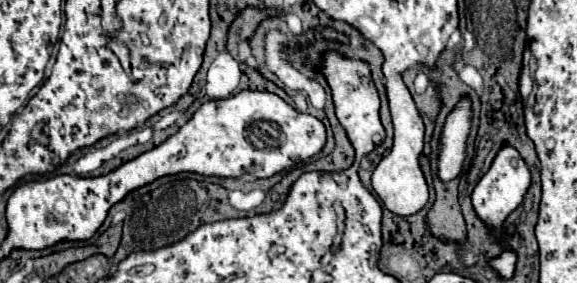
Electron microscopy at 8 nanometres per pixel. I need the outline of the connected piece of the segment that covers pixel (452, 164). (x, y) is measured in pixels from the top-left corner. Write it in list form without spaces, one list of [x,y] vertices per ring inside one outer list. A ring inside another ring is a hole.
[[[461,100],[457,108],[449,114],[441,136],[439,178],[445,182],[457,178],[457,174],[461,172],[469,126],[471,126],[471,104],[469,100]]]

